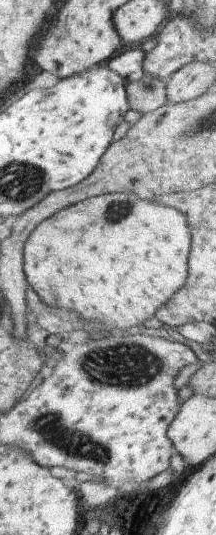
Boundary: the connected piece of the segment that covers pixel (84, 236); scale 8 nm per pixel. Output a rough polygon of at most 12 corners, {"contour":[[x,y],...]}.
{"contour":[[113,193],[37,225],[47,306],[144,328],[185,285],[181,211]]}

